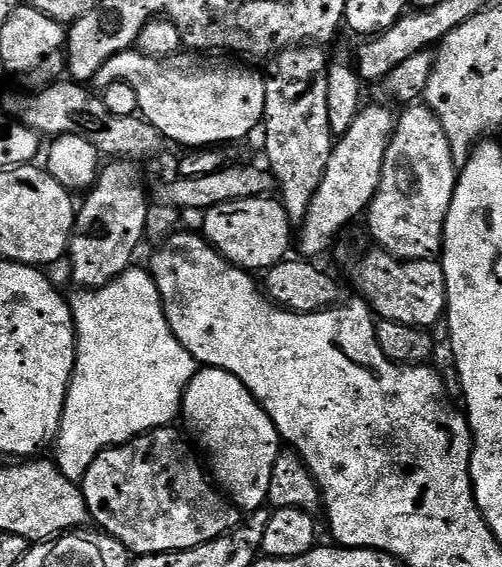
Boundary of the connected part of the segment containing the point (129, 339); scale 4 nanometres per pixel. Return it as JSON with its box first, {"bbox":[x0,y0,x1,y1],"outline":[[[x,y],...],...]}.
{"bbox":[55,265,199,481],"outline":[[[134,265],[107,285],[81,289],[76,293],[77,296],[72,296],[71,306],[73,326],[77,328],[77,360],[55,440],[55,462],[63,477],[79,481],[100,451],[131,441],[144,431],[170,426],[173,418],[181,415],[185,390],[197,374],[199,364],[187,349],[183,349],[183,345],[179,345],[175,333],[171,333],[159,289],[144,266]]]}

